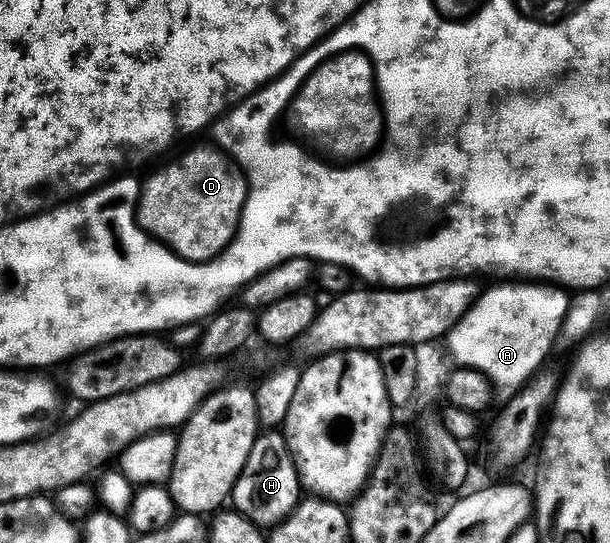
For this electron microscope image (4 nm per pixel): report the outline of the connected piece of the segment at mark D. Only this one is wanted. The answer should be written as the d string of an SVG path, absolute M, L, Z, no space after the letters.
M195 149L184 155L180 161L164 167L160 173L155 173L142 186L139 206L136 209L138 226L154 241L163 241L163 249L169 251L179 263L193 263L197 267L216 265L229 253L229 243L235 241L239 234L239 224L243 222L243 212L247 206L249 186L247 175L232 158L222 149Z

